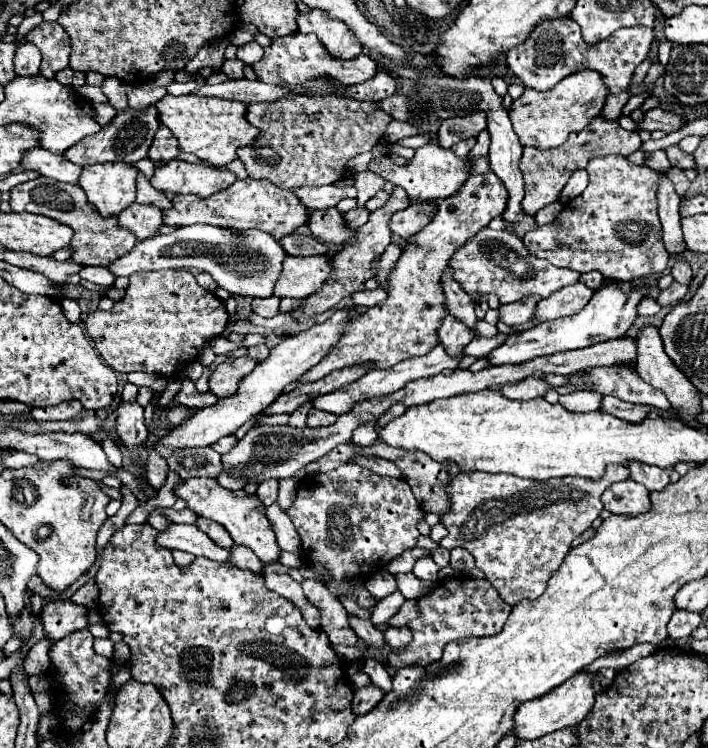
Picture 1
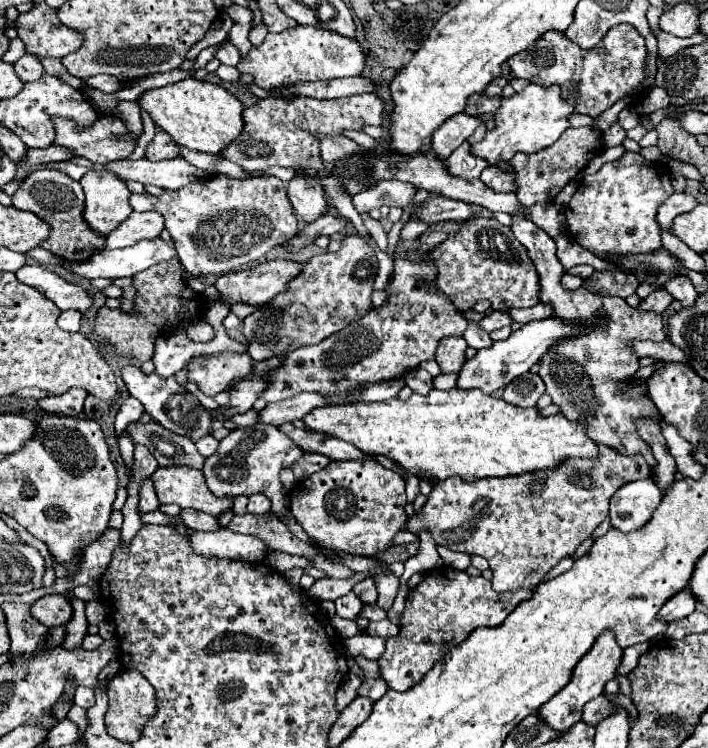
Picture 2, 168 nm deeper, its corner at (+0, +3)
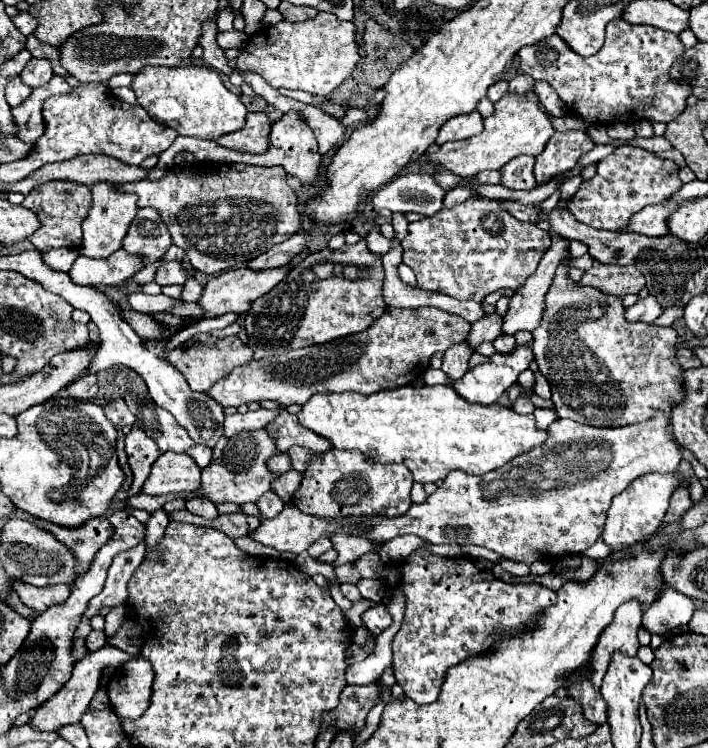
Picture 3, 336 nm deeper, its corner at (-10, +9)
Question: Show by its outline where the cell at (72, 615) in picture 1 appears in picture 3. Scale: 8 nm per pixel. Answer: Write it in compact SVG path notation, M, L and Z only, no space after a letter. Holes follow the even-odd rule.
M15 583L15 591L19 593L21 601L37 613L47 611L51 605L59 605L59 603L67 601L67 597L71 595L71 587L67 587L67 585L53 585L53 587L39 589L33 585Z

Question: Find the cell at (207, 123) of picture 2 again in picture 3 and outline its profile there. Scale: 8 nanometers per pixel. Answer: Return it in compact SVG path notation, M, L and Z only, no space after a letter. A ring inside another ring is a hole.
M201 65L145 67L135 75L131 89L151 119L167 123L179 135L215 141L245 125L247 107L223 85L215 71Z

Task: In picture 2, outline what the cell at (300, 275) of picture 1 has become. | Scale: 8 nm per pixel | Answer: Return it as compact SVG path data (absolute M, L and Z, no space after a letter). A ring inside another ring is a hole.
M275 259L261 263L245 271L231 271L217 277L213 287L221 295L225 305L261 305L273 299L273 295L285 291L289 279L301 271L301 263Z

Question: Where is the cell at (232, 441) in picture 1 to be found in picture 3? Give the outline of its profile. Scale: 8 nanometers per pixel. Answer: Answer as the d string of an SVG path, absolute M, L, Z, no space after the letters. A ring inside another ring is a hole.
M195 445L193 449L187 451L187 455L191 455L199 467L207 467L209 461L213 459L213 449L209 449L207 445Z

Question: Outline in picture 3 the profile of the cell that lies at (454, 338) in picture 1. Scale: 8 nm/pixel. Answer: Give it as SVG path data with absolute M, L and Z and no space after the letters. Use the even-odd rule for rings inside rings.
M463 341L459 345L451 345L451 349L447 349L447 353L443 355L443 367L441 369L457 381L467 371L471 355L473 355L473 349L471 349L471 345L467 345L467 341Z

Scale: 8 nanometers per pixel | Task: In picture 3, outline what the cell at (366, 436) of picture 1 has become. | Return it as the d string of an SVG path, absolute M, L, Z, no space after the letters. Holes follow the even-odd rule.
M257 409L257 411L247 411L247 413L235 413L235 415L225 415L225 435L233 437L239 431L251 431L251 429L261 429L271 425L271 421L277 417L277 413L281 413L279 409Z

